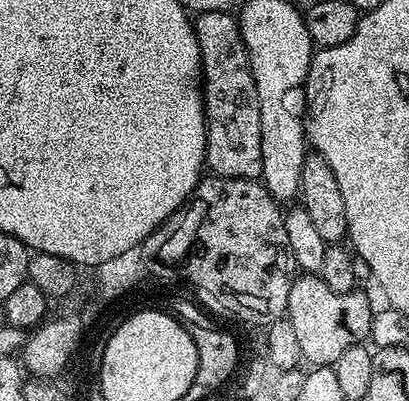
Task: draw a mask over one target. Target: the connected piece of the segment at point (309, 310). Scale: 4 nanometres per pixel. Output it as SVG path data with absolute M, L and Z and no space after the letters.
M302 273L294 277L287 317L295 336L299 339L302 359L313 366L332 366L347 348L360 346L369 338L374 307L369 307L369 298L360 294L360 289L351 292L331 292L327 284L316 274Z

